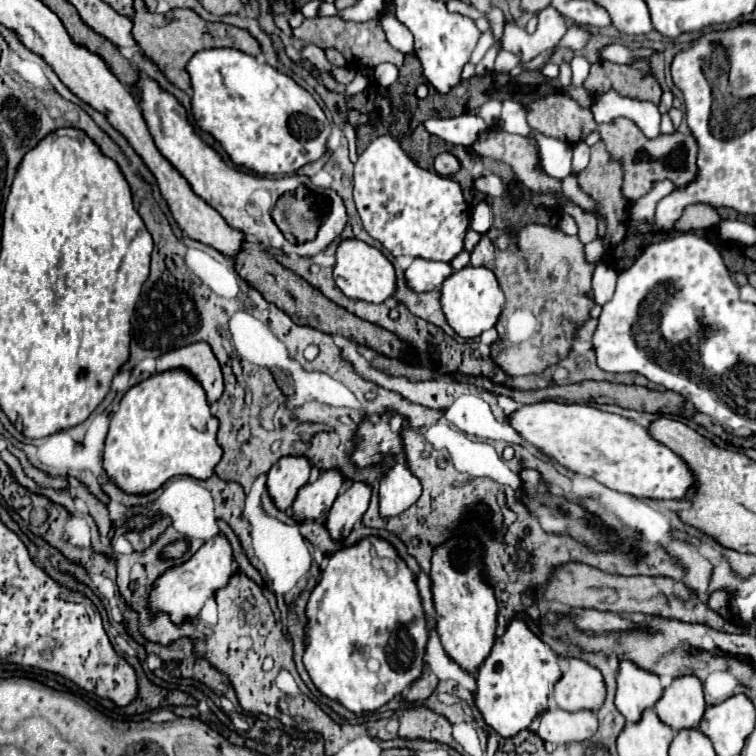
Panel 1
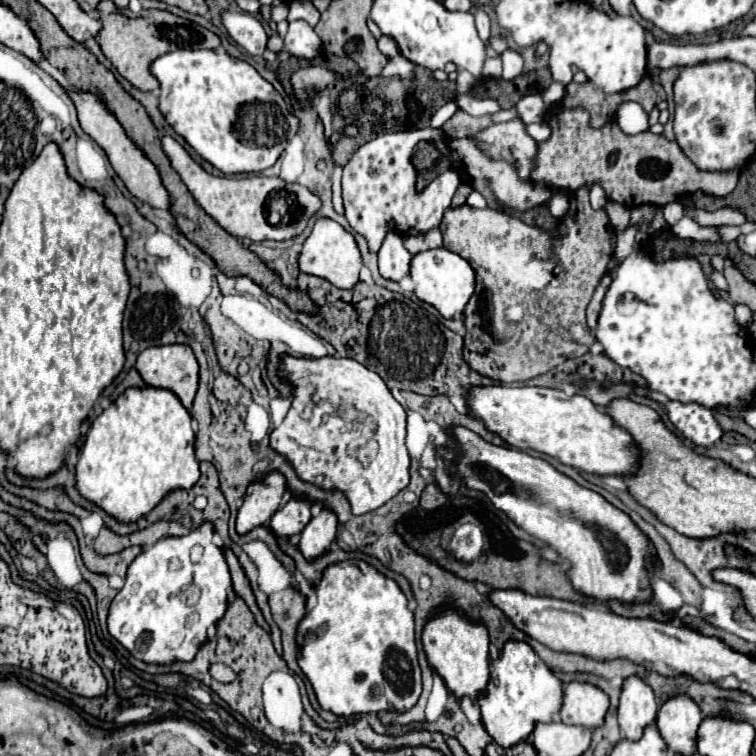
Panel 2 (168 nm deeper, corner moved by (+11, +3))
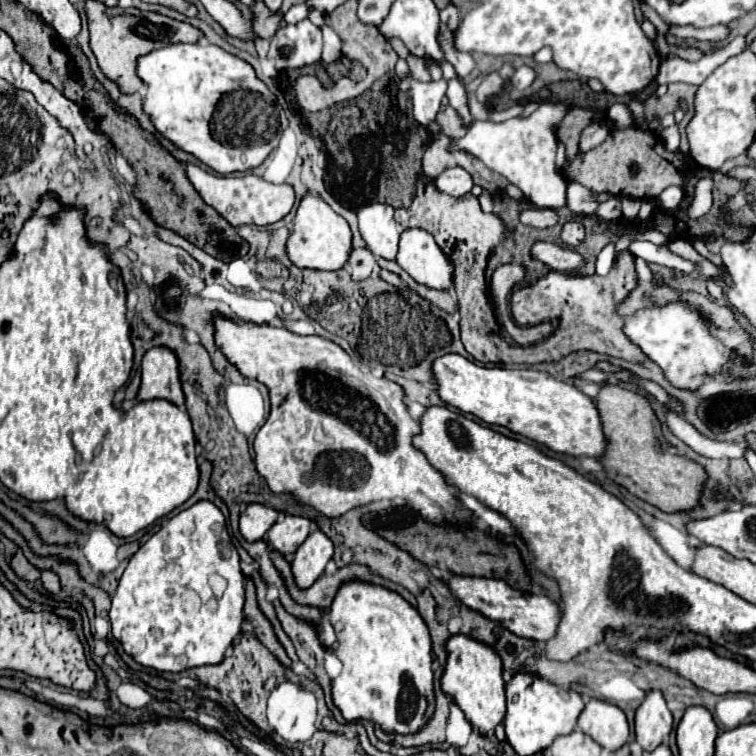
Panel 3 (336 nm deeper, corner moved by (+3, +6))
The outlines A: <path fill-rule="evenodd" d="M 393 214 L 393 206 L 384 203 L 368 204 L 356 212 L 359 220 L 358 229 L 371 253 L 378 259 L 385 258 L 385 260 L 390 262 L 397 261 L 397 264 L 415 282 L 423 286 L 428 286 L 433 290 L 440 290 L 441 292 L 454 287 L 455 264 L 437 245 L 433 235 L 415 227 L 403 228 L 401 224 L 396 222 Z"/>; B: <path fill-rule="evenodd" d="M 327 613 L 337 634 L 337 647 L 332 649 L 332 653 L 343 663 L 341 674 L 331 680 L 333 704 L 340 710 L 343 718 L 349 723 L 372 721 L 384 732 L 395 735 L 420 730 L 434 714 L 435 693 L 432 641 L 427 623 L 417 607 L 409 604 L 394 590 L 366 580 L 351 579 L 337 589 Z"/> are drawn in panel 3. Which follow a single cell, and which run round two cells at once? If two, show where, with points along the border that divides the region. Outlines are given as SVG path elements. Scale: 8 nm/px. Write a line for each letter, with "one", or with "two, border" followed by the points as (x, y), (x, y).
A: two, border (403, 228), (399, 238), (396, 254), (397, 260)
B: one

